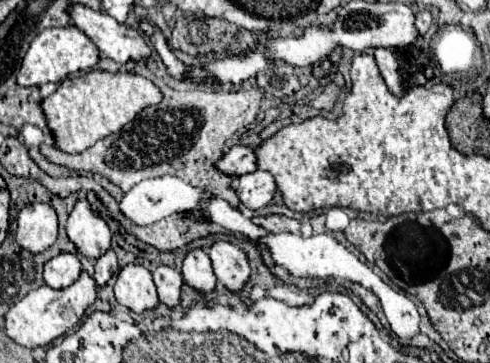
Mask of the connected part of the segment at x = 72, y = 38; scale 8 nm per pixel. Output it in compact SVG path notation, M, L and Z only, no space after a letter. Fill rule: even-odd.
M75 25L51 27L51 29L41 31L33 39L27 55L23 57L21 69L17 73L17 85L21 85L21 87L31 87L31 85L39 87L39 85L45 85L45 83L61 83L71 73L95 67L97 61L99 61L99 49Z

